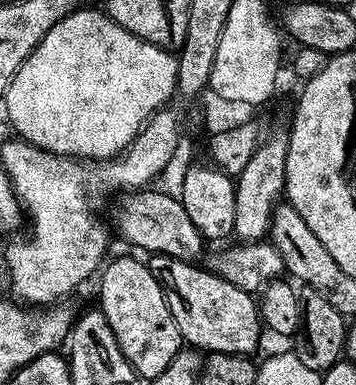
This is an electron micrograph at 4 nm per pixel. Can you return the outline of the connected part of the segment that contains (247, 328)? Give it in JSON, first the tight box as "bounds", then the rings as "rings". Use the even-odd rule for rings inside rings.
{"bounds":[146,254,261,355],"rings":[[[151,254],[146,259],[146,263],[156,280],[163,285],[163,295],[169,304],[169,312],[173,312],[173,320],[177,320],[180,339],[188,347],[199,352],[254,355],[254,350],[259,346],[261,319],[256,299],[248,291],[237,288],[237,284],[229,284],[229,280],[225,280],[210,268],[202,270],[194,261],[183,262],[181,259],[171,258],[167,254]]]}

